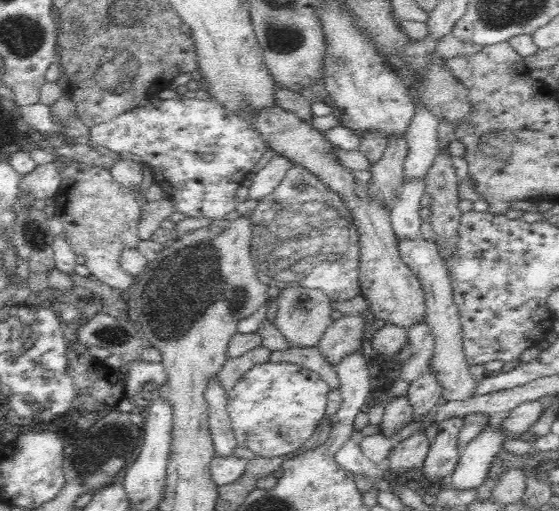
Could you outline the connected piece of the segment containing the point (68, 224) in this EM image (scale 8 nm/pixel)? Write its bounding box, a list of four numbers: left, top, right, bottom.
[52,158,142,289]

